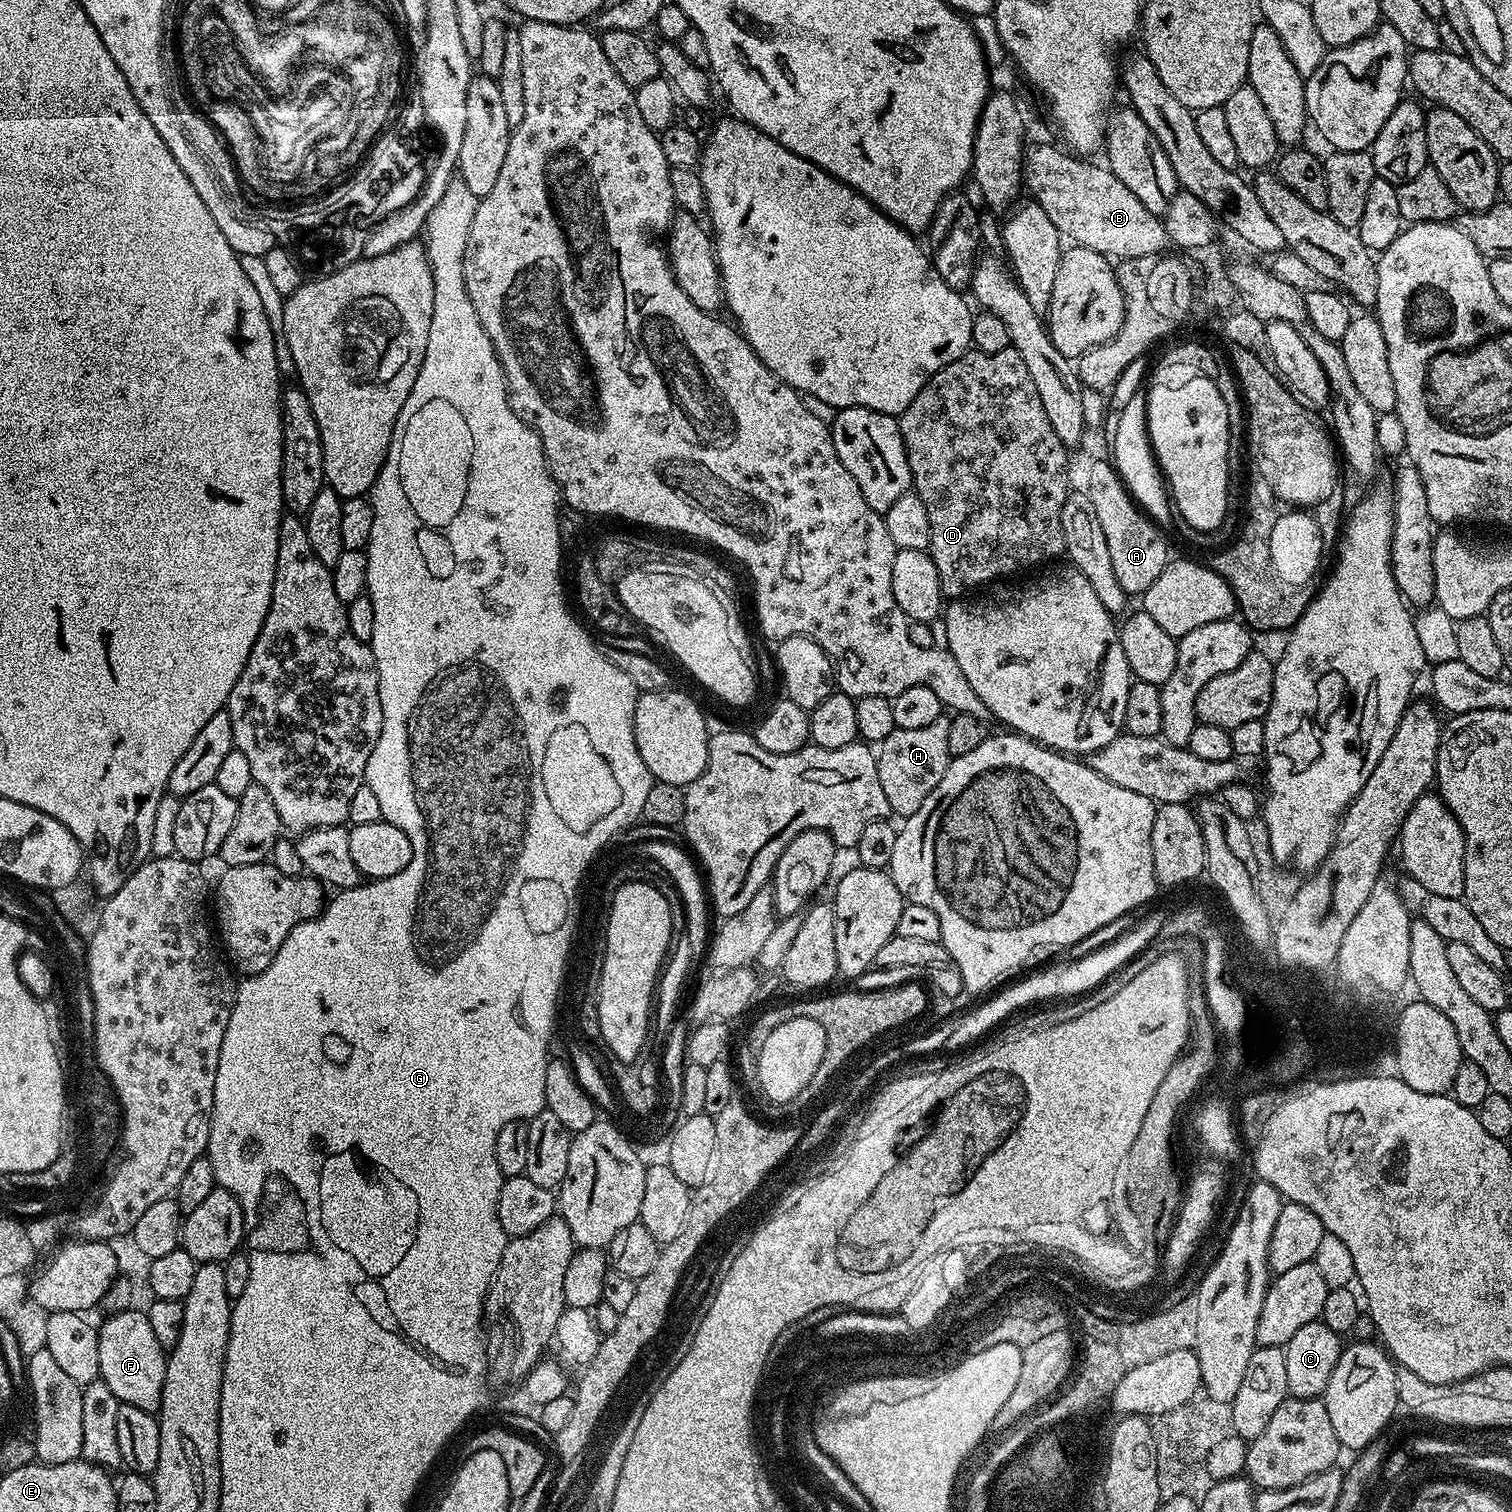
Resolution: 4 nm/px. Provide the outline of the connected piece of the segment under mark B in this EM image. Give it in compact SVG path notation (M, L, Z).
M1029 143L1027 145L1025 154L1024 154L1024 183L1023 187L1026 189L1027 195L1028 192L1031 199L1038 206L1042 206L1042 210L1046 210L1047 216L1050 218L1050 222L1054 222L1054 226L1058 226L1058 230L1060 231L1061 237L1067 238L1068 236L1073 245L1079 246L1081 248L1089 248L1090 250L1094 250L1098 254L1102 254L1103 256L1109 258L1115 258L1117 261L1122 261L1128 258L1142 258L1143 255L1154 255L1159 257L1161 253L1165 251L1164 247L1169 247L1170 241L1168 235L1166 234L1166 230L1164 229L1164 221L1159 216L1155 216L1153 212L1150 210L1146 210L1146 206L1142 206L1142 202L1138 202L1138 198L1134 198L1134 193L1130 191L1130 186L1122 186L1122 182L1118 182L1118 178L1112 173L1111 170L1108 169L1103 163L1100 164L1088 164L1092 162L1085 162L1080 158L1071 158L1072 160L1068 160L1065 164L1056 164L1052 169L1048 172L1048 177L1044 180L1044 160L1048 160L1054 155L1056 152L1056 148L1052 144L1032 144Z

